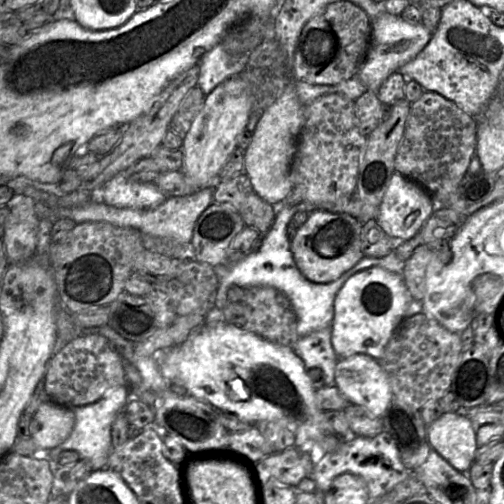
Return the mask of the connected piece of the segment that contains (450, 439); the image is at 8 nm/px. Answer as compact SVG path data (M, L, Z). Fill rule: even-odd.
M443 413L427 426L430 447L451 466L467 473L475 462L479 448L476 441L476 425L462 413Z

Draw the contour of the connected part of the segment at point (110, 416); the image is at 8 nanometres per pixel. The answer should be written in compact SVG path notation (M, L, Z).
M119 385L111 389L98 401L71 408L75 415L75 423L69 437L56 448L43 451L41 457L45 457L50 465L52 473L60 466L58 457L63 451L76 451L82 459L85 459L92 466L93 470L99 470L106 467L109 453L111 451L111 431L117 415L125 408L131 391L128 385Z

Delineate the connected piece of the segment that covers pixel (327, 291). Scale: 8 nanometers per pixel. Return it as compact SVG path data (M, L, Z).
M357 190L346 202L340 206L324 205L317 207L309 202L301 202L294 207L281 206L276 208L275 220L270 230L262 235L259 249L252 251L243 259L229 267L222 274L217 289L214 307L223 310L227 301L227 292L231 285L239 285L243 288L268 286L282 292L290 301L297 316L297 332L303 337L312 332L330 327L334 316L334 300L343 284L355 273L373 266L380 266L384 258L372 258L364 256L354 267L342 274L331 283L314 283L307 280L297 268L287 234L287 226L297 211L311 213L317 208L323 208L333 213L346 213L359 218L362 214L362 203L357 197Z

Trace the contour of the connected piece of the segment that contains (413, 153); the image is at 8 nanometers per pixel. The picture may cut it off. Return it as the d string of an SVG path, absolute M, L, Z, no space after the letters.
M425 91L411 103L395 157L395 171L425 188L436 204L445 203L466 175L476 152L477 119L437 92Z

